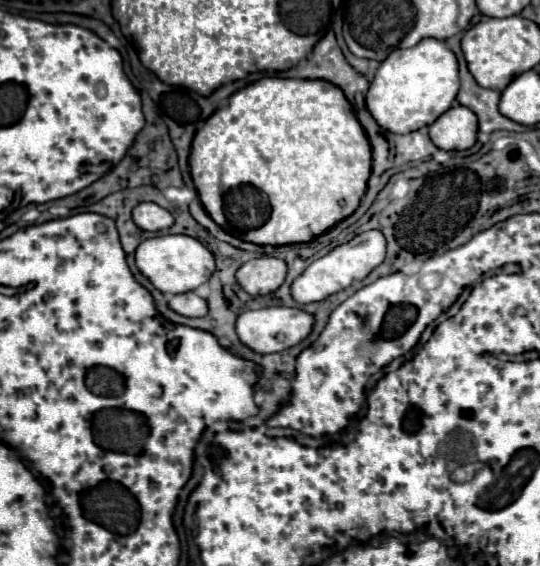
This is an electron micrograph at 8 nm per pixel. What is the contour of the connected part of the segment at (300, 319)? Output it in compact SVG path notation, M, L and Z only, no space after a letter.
M270 306L270 308L260 308L260 310L246 310L238 314L236 320L236 332L238 338L244 346L258 354L272 354L272 352L282 352L300 340L304 340L314 324L314 316L308 312L302 312L298 308L284 308L284 306Z

